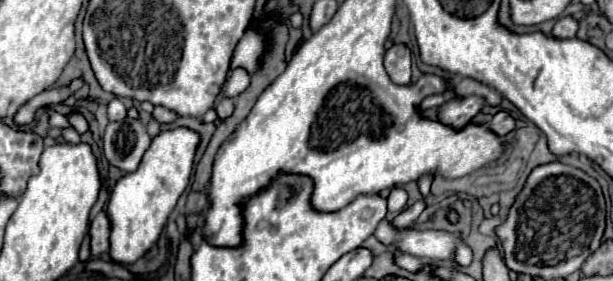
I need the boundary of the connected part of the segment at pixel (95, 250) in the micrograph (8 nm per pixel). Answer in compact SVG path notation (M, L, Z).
M104 211L96 213L96 217L90 223L88 235L90 235L90 255L92 257L100 257L102 253L108 251L108 247L110 247L110 243L108 243L110 221L108 221L108 215Z

